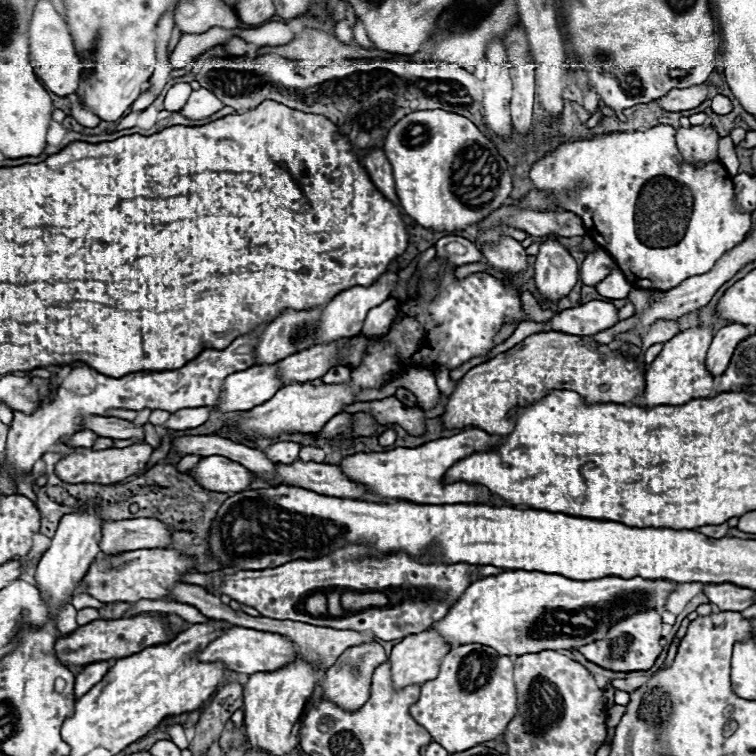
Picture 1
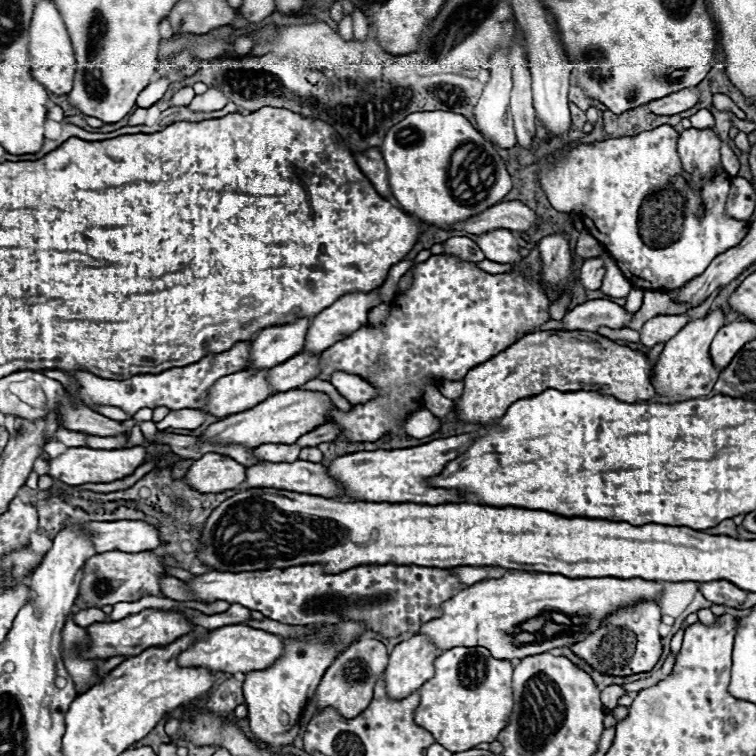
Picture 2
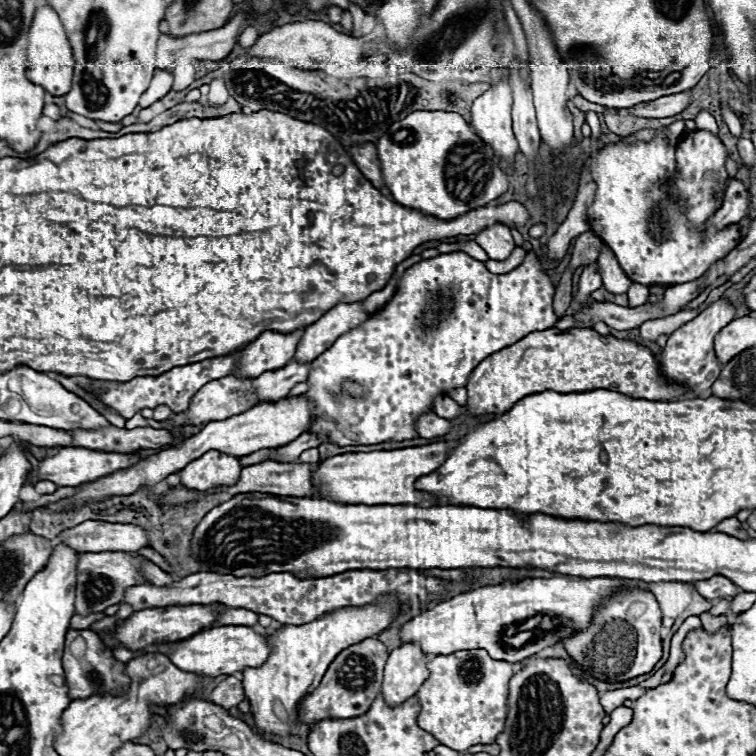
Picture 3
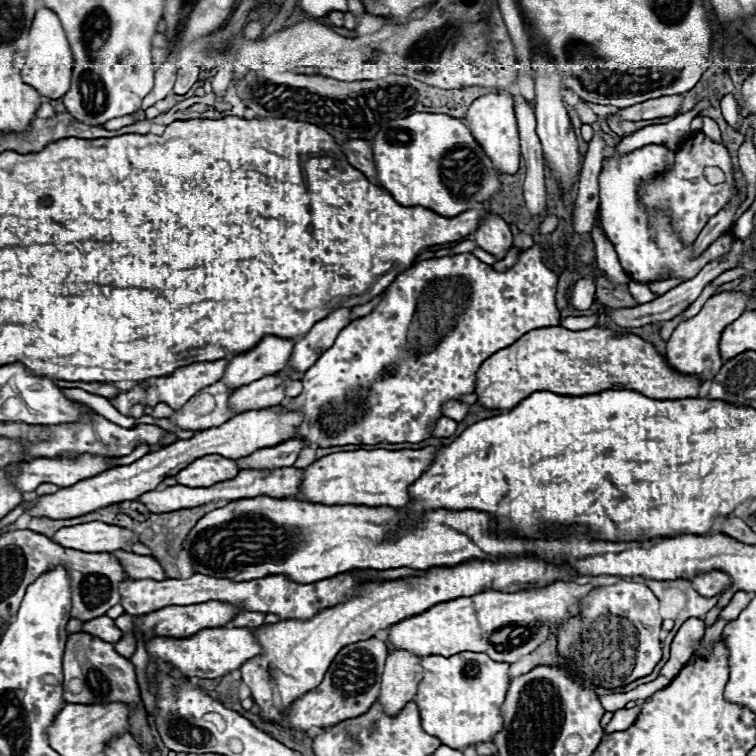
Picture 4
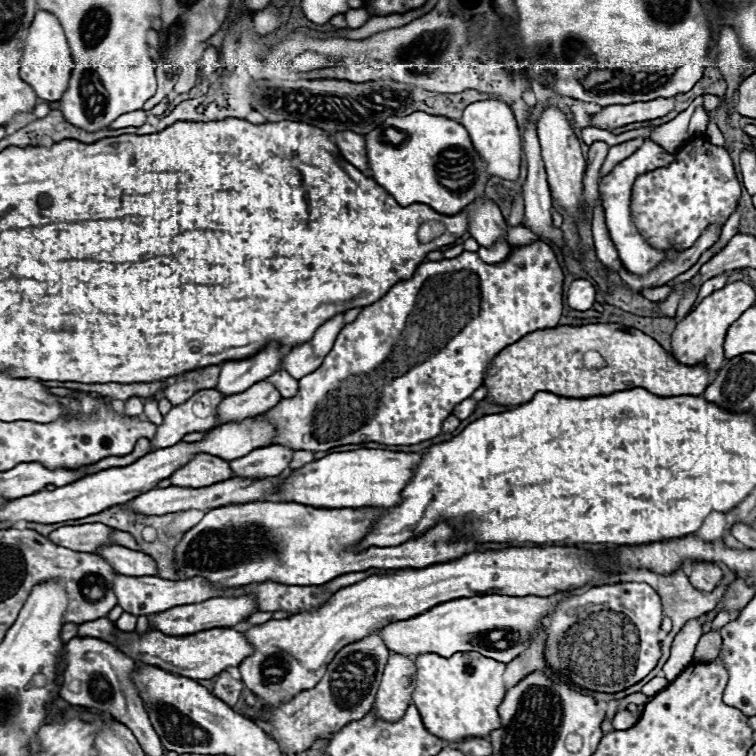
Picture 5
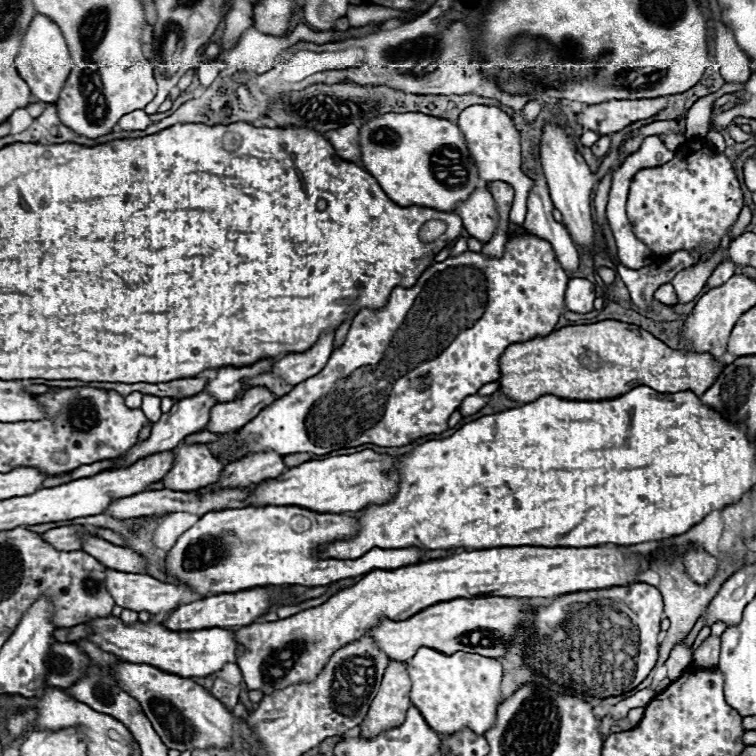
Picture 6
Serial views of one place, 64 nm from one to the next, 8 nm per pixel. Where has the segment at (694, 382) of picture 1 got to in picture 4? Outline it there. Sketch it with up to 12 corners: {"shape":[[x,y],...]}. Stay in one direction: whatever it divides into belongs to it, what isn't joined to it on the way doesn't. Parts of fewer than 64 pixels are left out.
{"shape":[[750,292],[714,294],[680,322],[666,360],[712,380],[724,364],[722,332],[740,318]]}

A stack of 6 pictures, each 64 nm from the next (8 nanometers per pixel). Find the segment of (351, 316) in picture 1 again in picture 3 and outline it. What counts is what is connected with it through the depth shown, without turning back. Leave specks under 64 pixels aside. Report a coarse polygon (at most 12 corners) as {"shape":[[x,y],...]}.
{"shape":[[360,302],[334,306],[304,330],[294,360],[312,362],[368,318]]}

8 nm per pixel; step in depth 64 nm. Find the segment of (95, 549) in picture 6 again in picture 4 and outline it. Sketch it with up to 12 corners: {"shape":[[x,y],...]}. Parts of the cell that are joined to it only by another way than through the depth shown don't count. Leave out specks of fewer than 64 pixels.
{"shape":[[114,550],[130,578],[166,578],[152,556]]}

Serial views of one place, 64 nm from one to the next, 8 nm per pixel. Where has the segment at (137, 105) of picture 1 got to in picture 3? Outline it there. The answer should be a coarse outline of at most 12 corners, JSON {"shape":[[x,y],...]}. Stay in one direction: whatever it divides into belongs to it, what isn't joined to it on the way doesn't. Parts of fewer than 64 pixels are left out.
{"shape":[[152,80],[152,86],[140,96],[140,108],[148,108],[164,98],[172,80]]}

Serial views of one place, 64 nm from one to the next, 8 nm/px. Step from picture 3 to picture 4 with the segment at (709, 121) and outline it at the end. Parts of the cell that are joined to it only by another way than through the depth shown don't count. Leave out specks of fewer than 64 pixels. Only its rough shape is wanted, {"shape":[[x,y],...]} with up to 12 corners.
{"shape":[[703,116],[701,131],[722,143],[721,131],[713,119]]}

